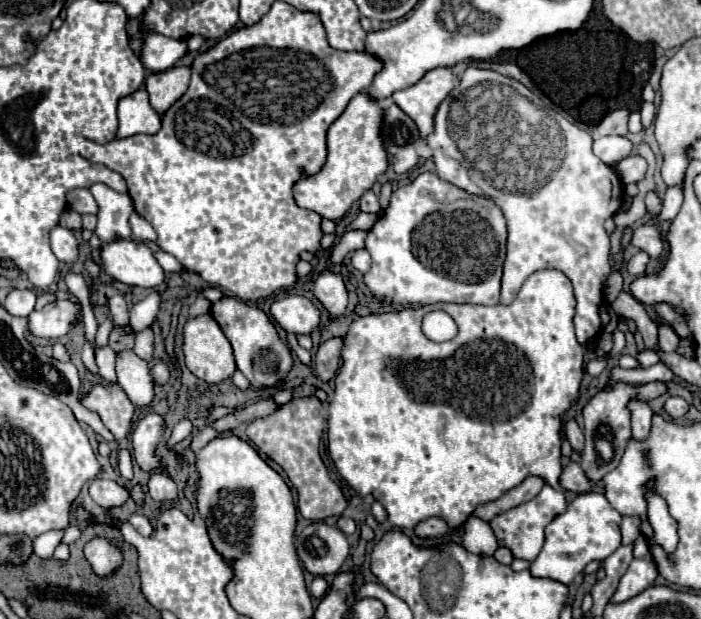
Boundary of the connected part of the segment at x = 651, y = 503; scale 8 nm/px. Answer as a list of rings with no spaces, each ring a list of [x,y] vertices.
[[[650,479],[644,489],[644,499],[646,499],[646,505],[648,505],[648,523],[652,527],[652,535],[644,535],[646,539],[646,545],[650,549],[650,553],[646,555],[646,559],[650,563],[654,563],[654,557],[652,557],[652,545],[658,545],[664,549],[664,553],[668,555],[668,559],[672,559],[674,555],[674,549],[678,545],[678,523],[676,519],[672,519],[672,515],[668,513],[668,505],[664,503],[664,499],[656,493],[656,483],[654,479]]]

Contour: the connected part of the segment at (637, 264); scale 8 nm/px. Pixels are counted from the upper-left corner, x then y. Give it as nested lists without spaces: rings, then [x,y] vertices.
[[[638,251],[632,259],[628,259],[626,269],[628,269],[628,273],[644,273],[646,263],[648,263],[648,255],[644,251]]]

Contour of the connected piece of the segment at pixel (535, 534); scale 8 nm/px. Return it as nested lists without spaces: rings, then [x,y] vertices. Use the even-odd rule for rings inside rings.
[[[544,485],[540,495],[536,495],[536,499],[528,501],[528,503],[522,503],[506,513],[500,513],[498,517],[492,519],[490,527],[498,539],[498,545],[500,547],[506,547],[512,551],[512,555],[516,559],[524,559],[524,561],[534,561],[536,555],[540,553],[542,545],[544,545],[544,529],[546,525],[560,513],[566,511],[566,499],[564,499],[564,491],[556,491],[552,489],[550,485]]]

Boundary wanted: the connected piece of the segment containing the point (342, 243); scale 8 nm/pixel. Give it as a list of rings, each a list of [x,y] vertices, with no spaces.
[[[354,229],[354,231],[348,231],[334,247],[332,247],[332,253],[330,253],[330,265],[332,263],[342,263],[344,255],[348,251],[356,251],[356,249],[362,249],[364,243],[366,243],[366,231],[364,229]]]

